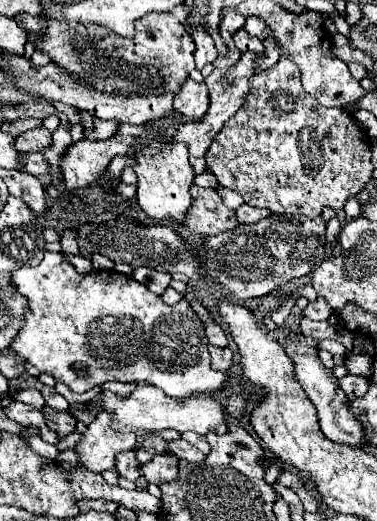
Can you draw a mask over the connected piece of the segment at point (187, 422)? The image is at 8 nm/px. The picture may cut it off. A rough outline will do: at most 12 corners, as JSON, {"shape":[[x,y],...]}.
{"shape":[[154,385],[100,391],[114,431],[224,433],[214,397],[172,399]]}

